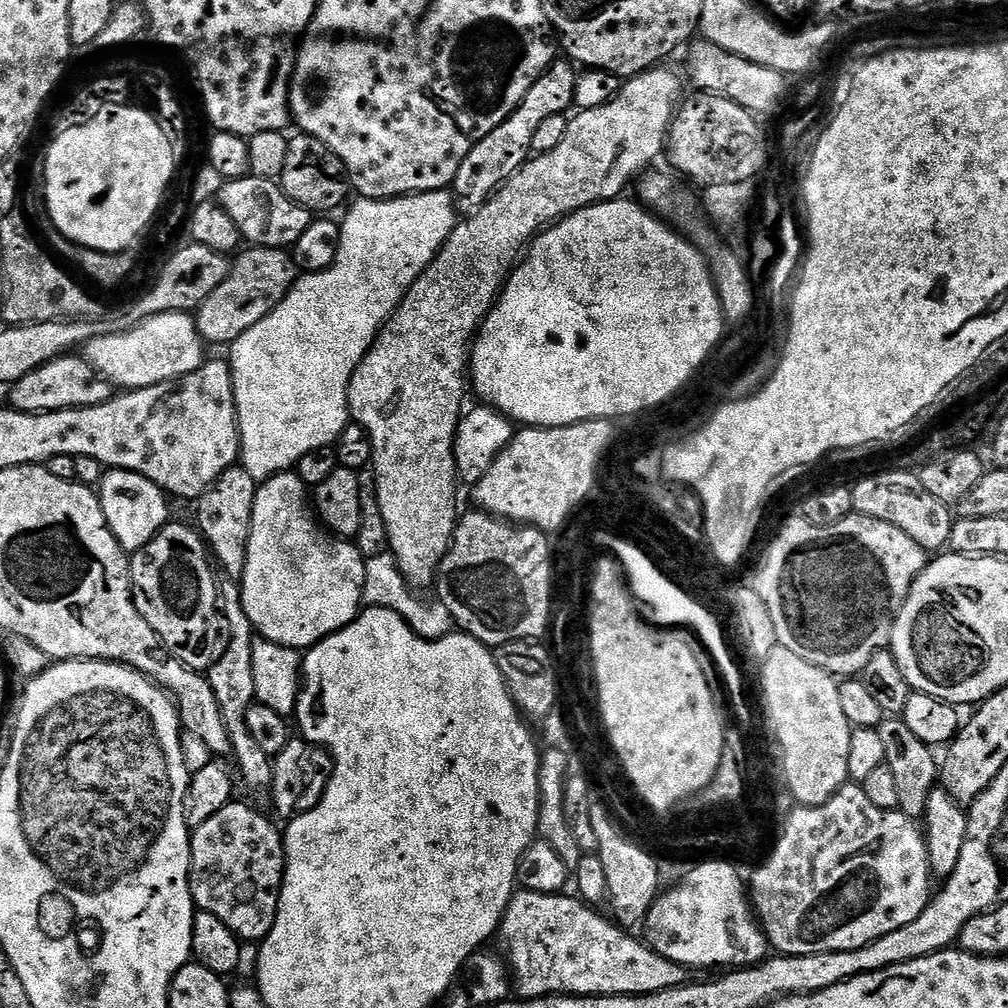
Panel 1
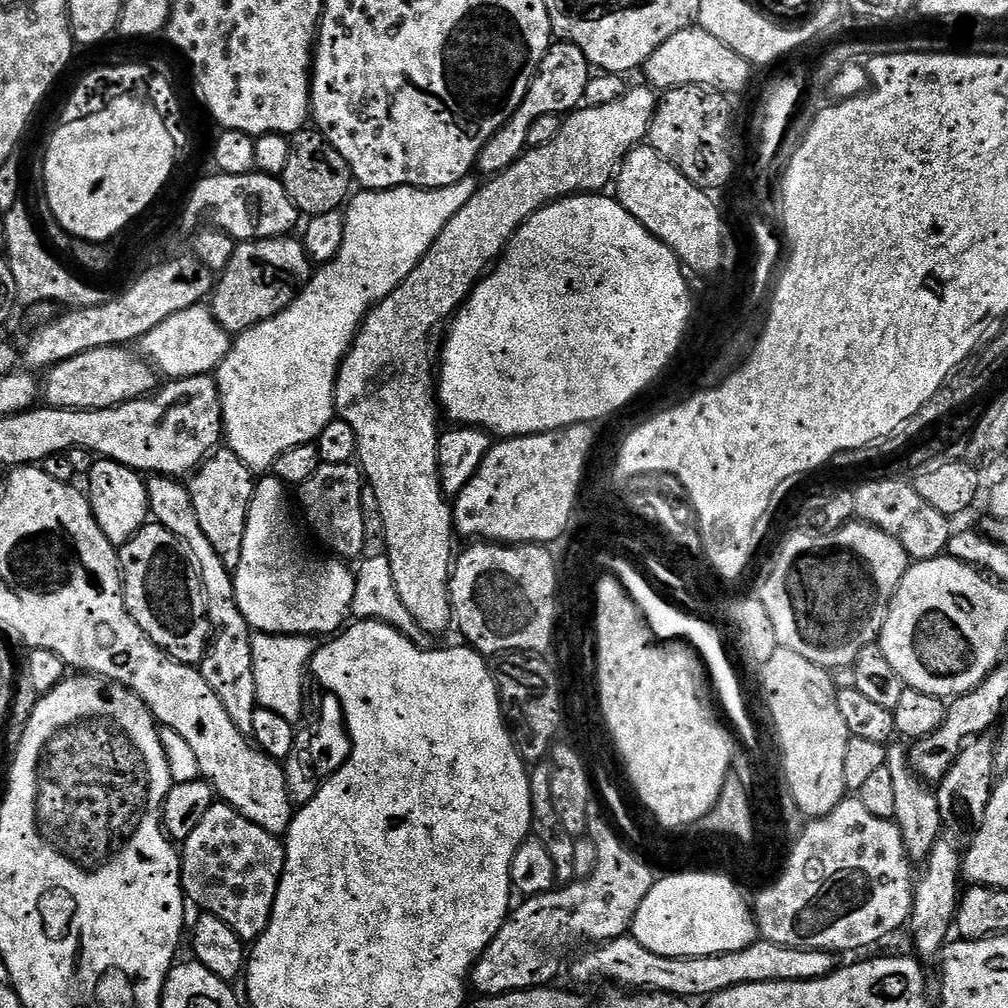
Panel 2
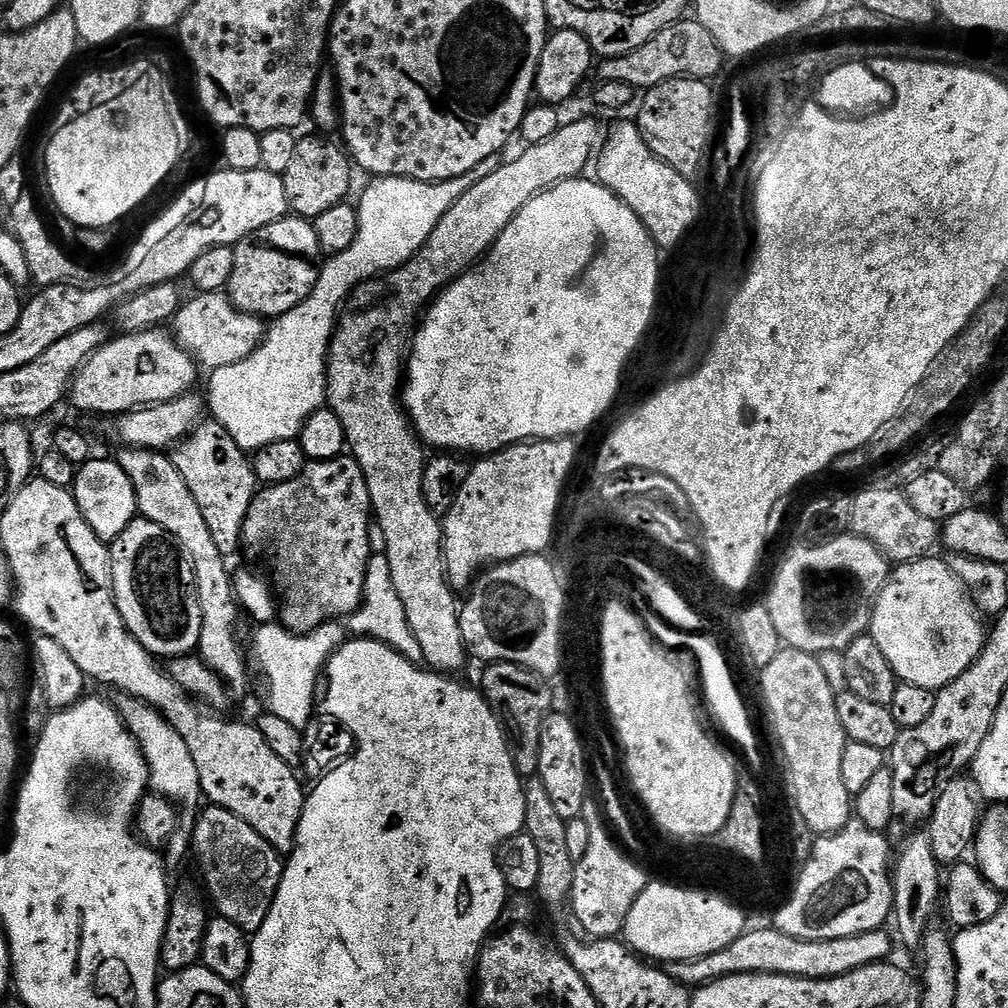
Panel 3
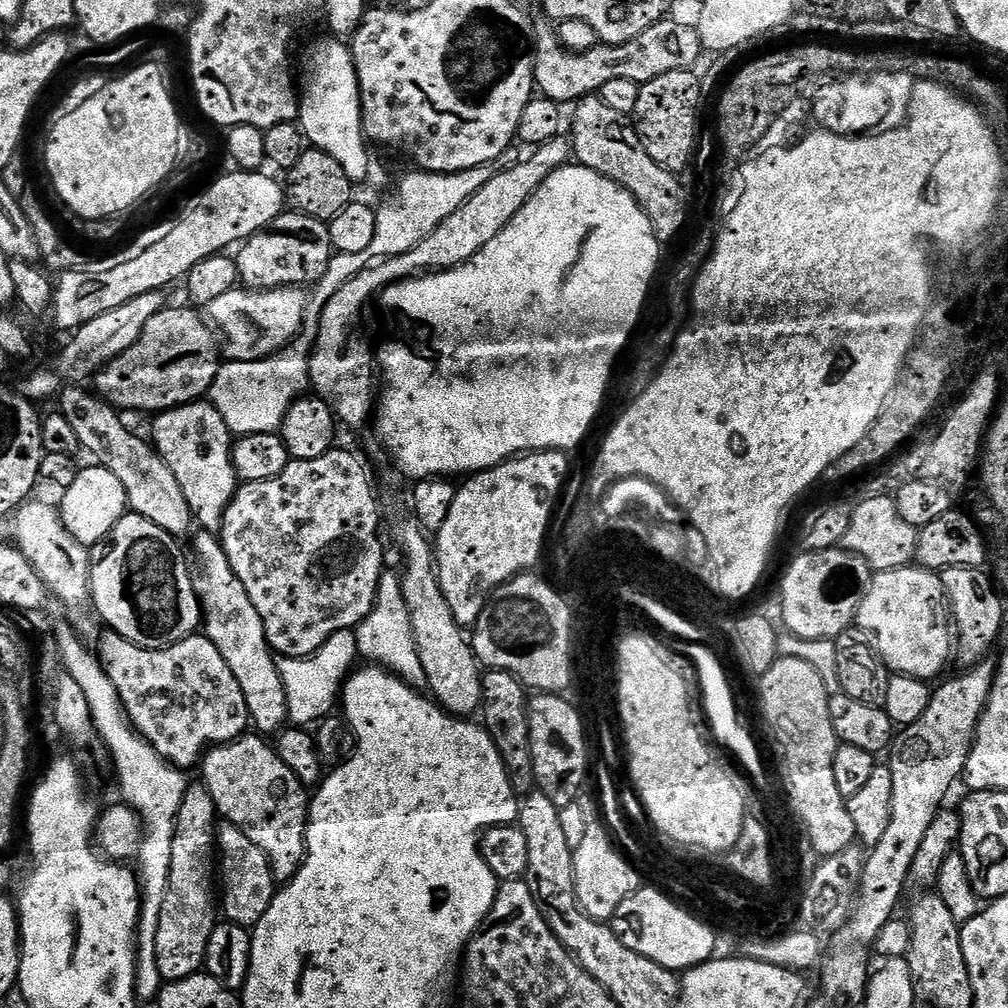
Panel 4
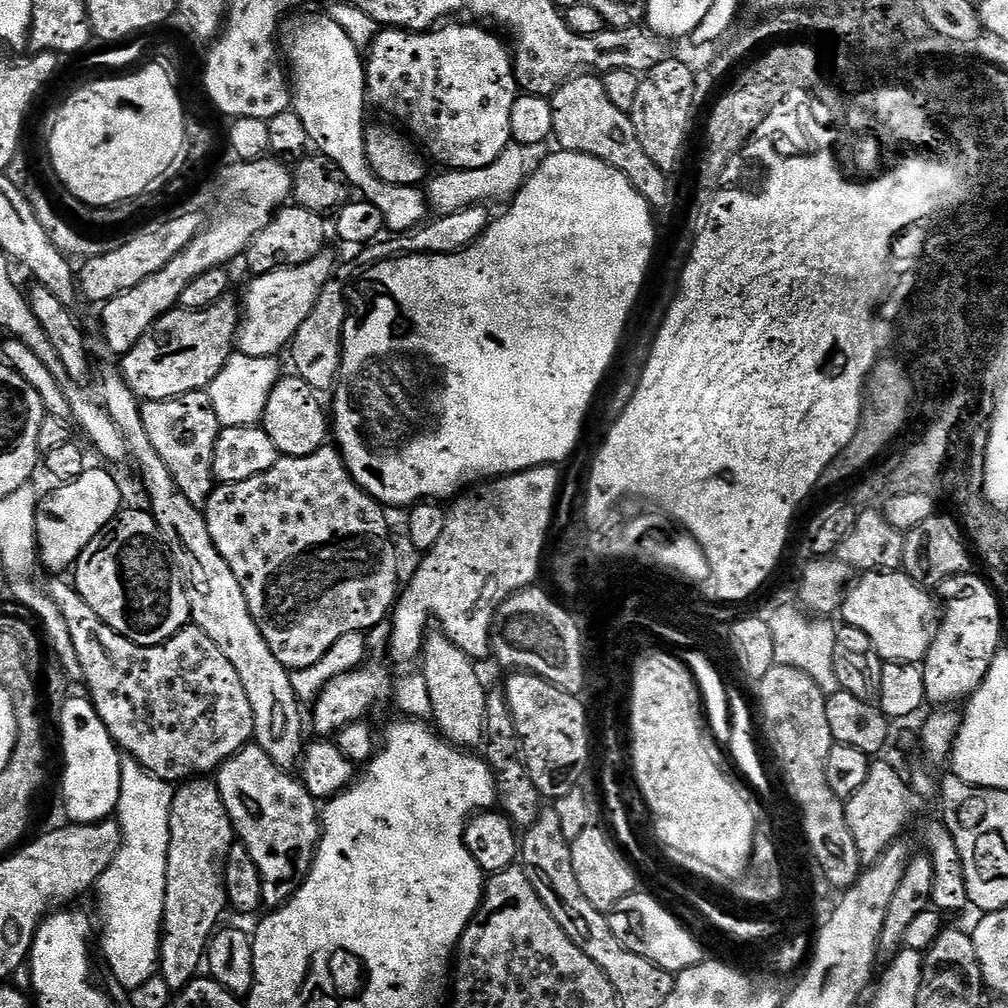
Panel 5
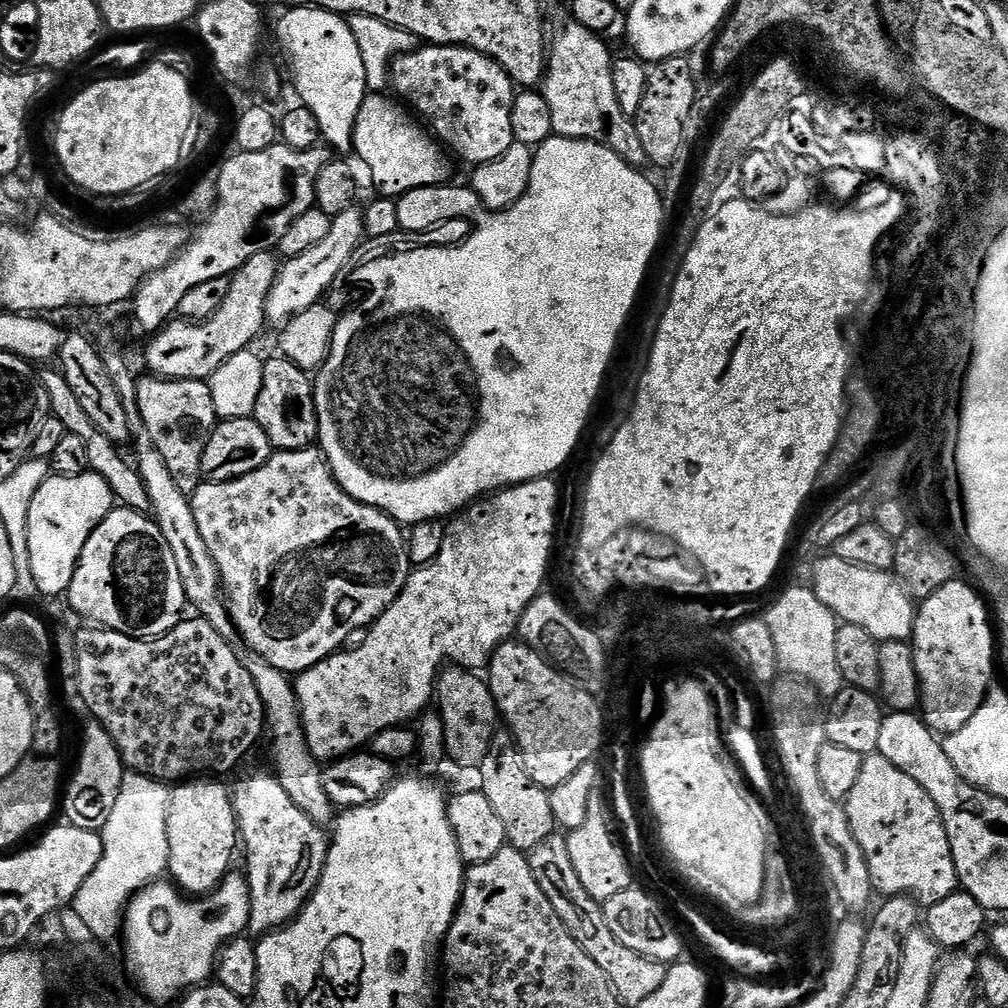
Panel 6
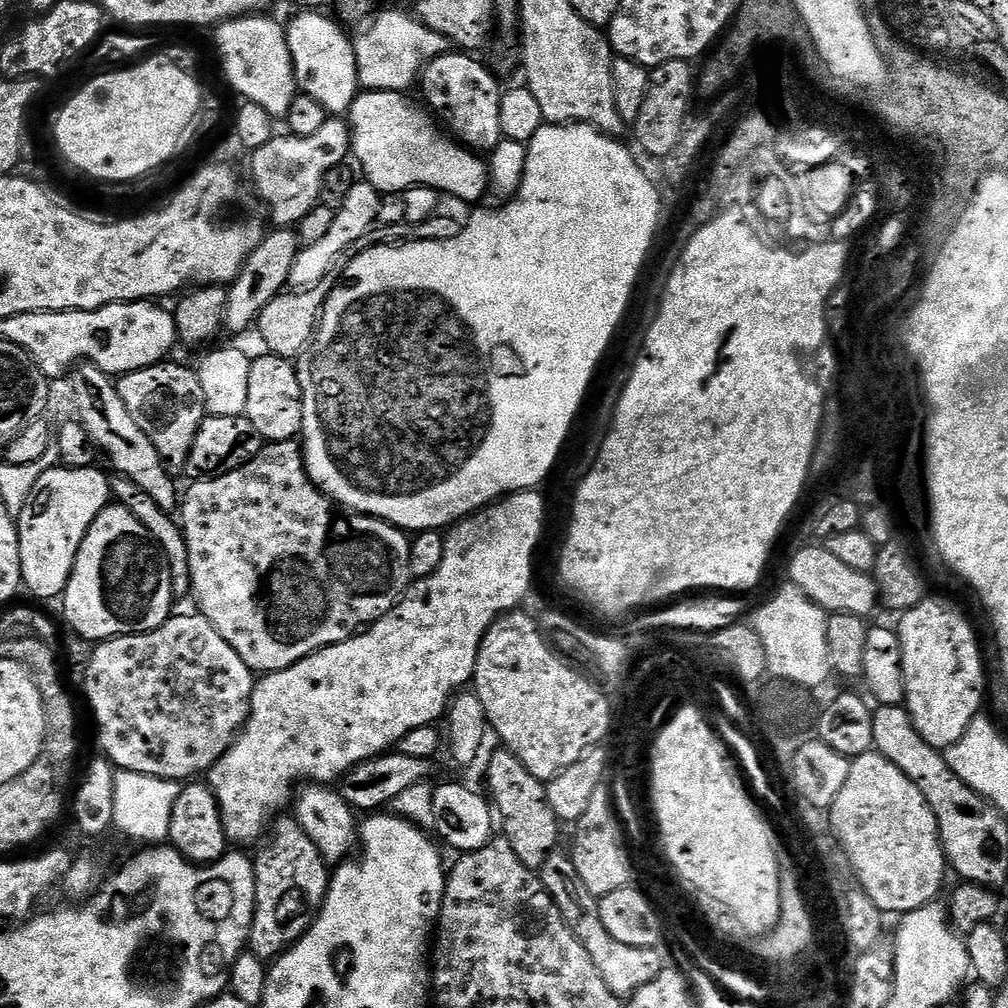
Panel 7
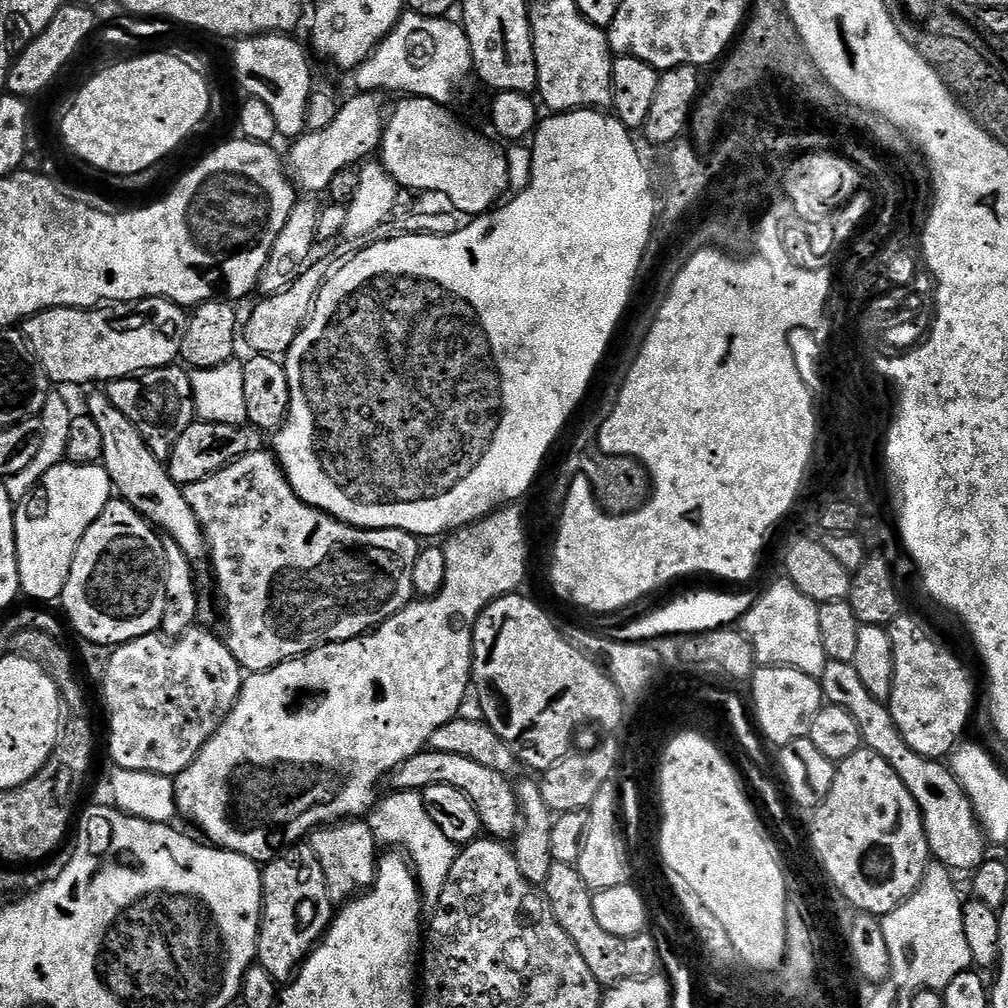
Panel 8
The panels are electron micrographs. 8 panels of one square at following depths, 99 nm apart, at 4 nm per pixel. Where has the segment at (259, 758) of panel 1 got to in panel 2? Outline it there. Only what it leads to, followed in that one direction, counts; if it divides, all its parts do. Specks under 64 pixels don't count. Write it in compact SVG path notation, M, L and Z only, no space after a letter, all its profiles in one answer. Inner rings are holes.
M174 476L147 477L148 511L155 523L166 526L185 544L194 550L194 558L198 558L198 566L204 583L204 597L208 600L208 619L218 629L211 641L208 652L198 667L202 678L210 682L210 690L218 694L222 706L226 706L226 714L245 734L251 733L254 726L254 710L258 707L254 690L254 654L252 653L253 631L248 627L246 618L242 618L242 610L238 610L238 598L234 594L233 573L226 570L226 562L218 558L214 546L202 534L202 525L198 522L198 513L194 510L194 498L190 498L190 490L183 479Z

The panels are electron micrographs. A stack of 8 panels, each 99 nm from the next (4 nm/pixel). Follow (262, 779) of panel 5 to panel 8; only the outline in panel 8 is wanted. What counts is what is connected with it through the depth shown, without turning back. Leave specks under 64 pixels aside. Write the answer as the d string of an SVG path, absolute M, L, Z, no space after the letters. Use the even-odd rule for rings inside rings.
M311 843L289 846L262 868L264 912L260 916L260 937L256 960L278 982L287 982L300 970L304 959L324 939L334 919L334 905L326 890L326 874Z

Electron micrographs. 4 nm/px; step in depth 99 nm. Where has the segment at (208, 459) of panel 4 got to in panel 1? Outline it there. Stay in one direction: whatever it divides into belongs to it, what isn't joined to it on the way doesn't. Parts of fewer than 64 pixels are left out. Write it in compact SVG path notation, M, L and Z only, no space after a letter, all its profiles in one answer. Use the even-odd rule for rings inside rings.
M243 466L228 468L218 478L218 482L214 482L210 486L210 490L206 490L206 494L200 497L196 508L195 527L204 538L205 544L208 545L209 553L214 557L215 563L224 567L223 575L227 579L241 581L244 578L246 570L246 554L248 553L248 543L250 542L250 526L254 518L254 498L258 487L257 480L247 472Z

